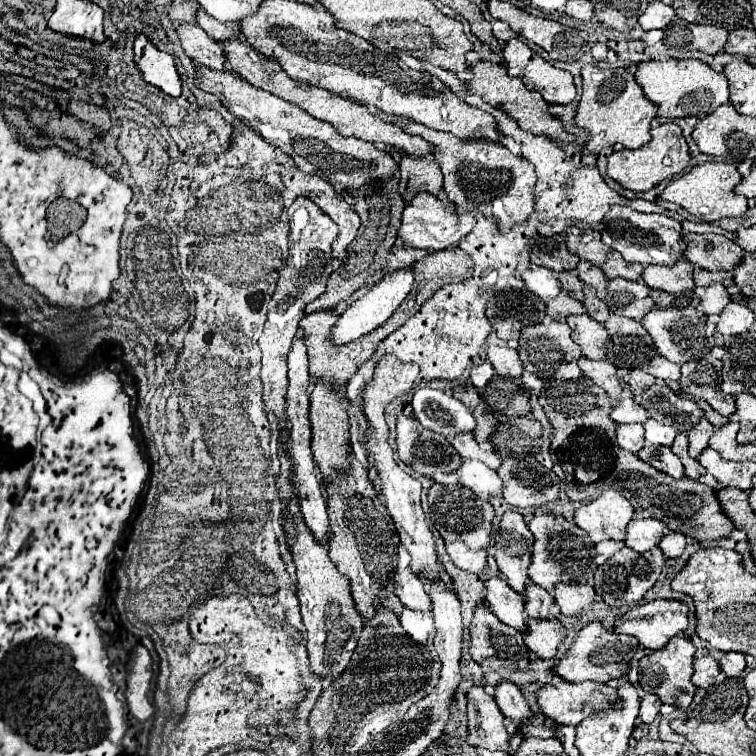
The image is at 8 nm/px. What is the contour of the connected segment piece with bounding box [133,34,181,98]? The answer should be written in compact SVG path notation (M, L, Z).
M143 34L133 42L133 62L141 70L143 80L157 86L163 94L177 98L181 94L181 78L175 70L173 56L159 52Z

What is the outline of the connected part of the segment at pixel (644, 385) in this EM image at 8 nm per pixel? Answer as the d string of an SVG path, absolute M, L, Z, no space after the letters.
M629 370L625 374L625 382L631 386L631 390L635 394L643 394L649 386L655 384L655 378L651 374L647 374L645 370Z

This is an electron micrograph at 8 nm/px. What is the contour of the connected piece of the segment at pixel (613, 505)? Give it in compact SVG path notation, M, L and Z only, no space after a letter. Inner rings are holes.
M615 490L601 492L593 502L575 510L575 524L585 530L593 542L623 540L625 528L633 518L631 502Z

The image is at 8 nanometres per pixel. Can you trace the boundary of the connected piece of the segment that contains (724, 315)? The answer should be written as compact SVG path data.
M729 302L723 312L719 314L719 322L715 326L715 332L723 334L723 336L735 336L741 334L745 330L749 330L749 326L755 320L755 312L749 310L747 306Z

